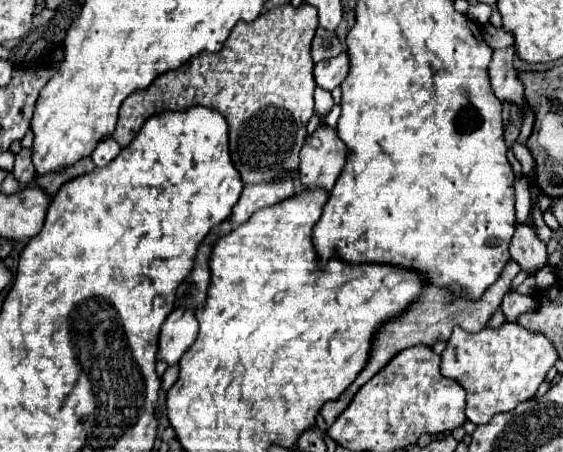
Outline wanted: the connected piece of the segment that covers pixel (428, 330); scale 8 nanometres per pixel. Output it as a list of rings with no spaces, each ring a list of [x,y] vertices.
[[[508,261],[508,265],[504,267],[500,279],[486,289],[486,293],[482,295],[480,301],[468,301],[468,299],[454,299],[454,303],[448,303],[446,299],[450,299],[450,293],[444,289],[424,289],[424,293],[420,293],[412,305],[408,305],[408,309],[404,313],[400,313],[398,317],[392,317],[388,321],[384,321],[380,325],[380,329],[376,331],[376,337],[372,339],[372,349],[370,349],[370,357],[366,367],[362,369],[362,373],[356,377],[356,381],[342,393],[342,397],[338,401],[330,401],[322,407],[322,417],[326,421],[326,425],[332,425],[334,419],[348,407],[348,403],[352,401],[352,397],[356,395],[356,391],[370,381],[394,355],[398,355],[400,351],[412,347],[412,345],[428,345],[432,347],[436,341],[448,341],[450,333],[454,329],[454,325],[460,325],[464,331],[482,331],[488,323],[488,319],[494,315],[494,311],[500,307],[502,297],[510,291],[510,283],[512,279],[520,273],[520,267],[514,261]]]

